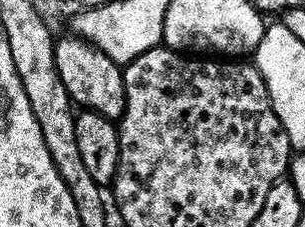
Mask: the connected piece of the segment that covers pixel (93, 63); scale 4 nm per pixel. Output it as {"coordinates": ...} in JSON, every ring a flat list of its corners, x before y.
{"coordinates":[[67,33,63,39,59,38,55,42,54,56,60,81,64,81,64,89,79,108,95,111,115,121,121,119,126,108,126,90,120,64,112,61,108,53,104,53,87,39,73,33]]}

